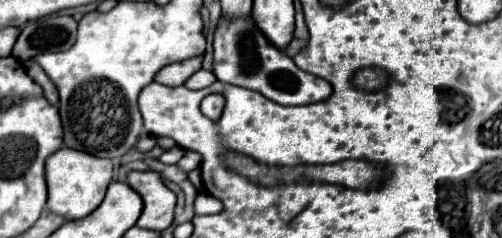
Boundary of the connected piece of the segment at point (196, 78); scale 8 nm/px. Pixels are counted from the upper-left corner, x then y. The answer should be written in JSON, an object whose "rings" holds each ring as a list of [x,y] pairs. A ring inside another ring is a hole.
{"rings":[[[199,69],[193,77],[189,77],[185,81],[185,87],[187,89],[203,89],[203,87],[209,87],[211,83],[215,83],[215,75],[211,71],[205,71],[205,69]]]}

